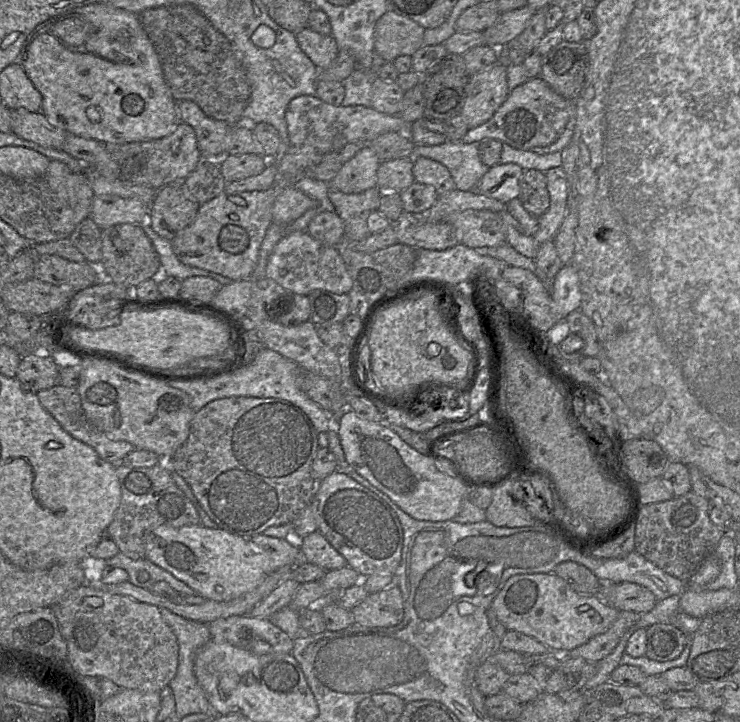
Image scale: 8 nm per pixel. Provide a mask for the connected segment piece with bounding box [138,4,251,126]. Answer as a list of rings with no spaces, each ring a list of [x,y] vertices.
[[[190,4],[147,9],[138,18],[158,54],[174,99],[194,102],[212,119],[241,125],[251,88],[240,54],[209,19]]]

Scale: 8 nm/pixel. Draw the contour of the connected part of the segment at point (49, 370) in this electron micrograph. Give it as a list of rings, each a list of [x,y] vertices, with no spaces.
[[[36,354],[21,355],[16,378],[25,391],[38,393],[59,384],[60,367],[52,357]]]

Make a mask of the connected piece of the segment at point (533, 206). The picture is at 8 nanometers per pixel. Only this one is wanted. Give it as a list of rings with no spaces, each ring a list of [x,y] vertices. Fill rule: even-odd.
[[[523,170],[518,198],[527,212],[538,218],[542,216],[550,206],[545,172]]]

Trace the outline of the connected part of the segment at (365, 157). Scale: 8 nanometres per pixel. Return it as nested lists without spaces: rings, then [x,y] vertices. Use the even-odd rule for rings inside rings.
[[[366,145],[343,164],[329,182],[329,186],[346,194],[360,193],[375,188],[380,162],[373,147]]]

